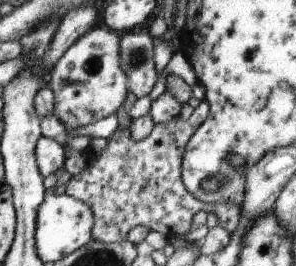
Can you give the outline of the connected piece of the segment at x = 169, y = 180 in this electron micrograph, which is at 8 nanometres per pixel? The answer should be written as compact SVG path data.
M200 101L188 119L172 118L166 123L154 124L152 131L141 140L134 141L129 131L113 131L106 140L106 147L96 155L90 155L88 165L74 174L66 183L65 193L74 199L83 201L93 213L91 239L105 244L120 243L127 239L128 232L136 225L142 225L149 231L158 231L167 237L181 236L190 231L190 221L198 211L213 212L217 225L231 234L239 222L239 207L232 202L221 204L205 204L190 195L181 182L181 159L188 138L206 119L207 103Z

